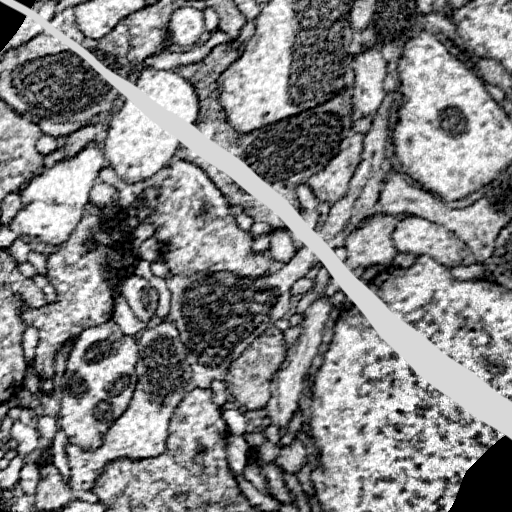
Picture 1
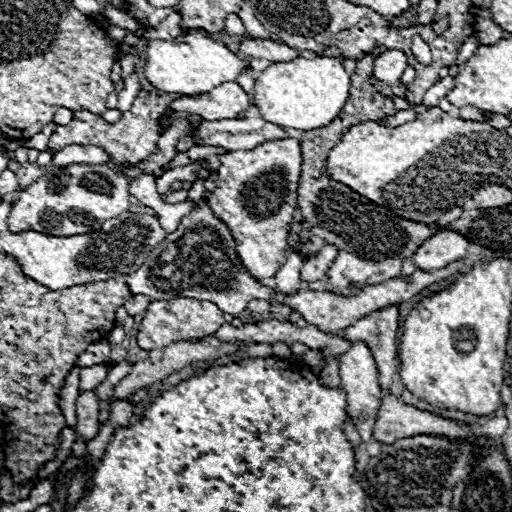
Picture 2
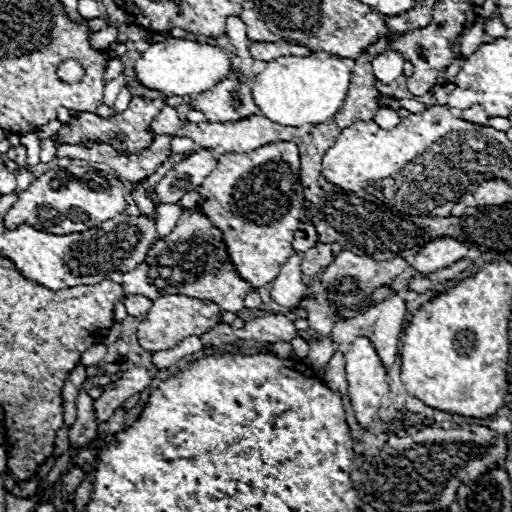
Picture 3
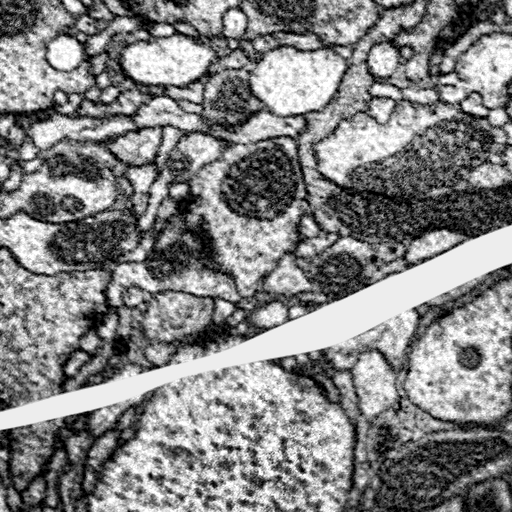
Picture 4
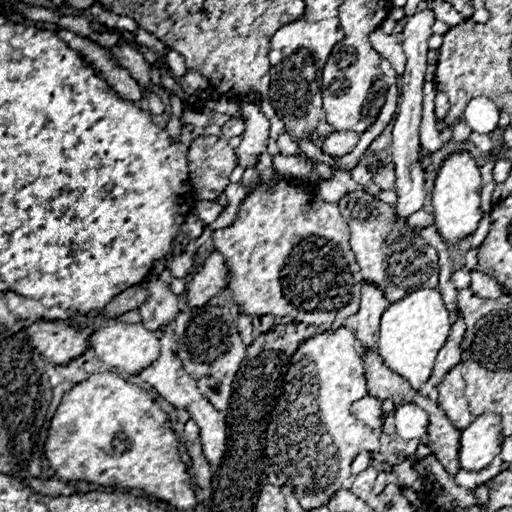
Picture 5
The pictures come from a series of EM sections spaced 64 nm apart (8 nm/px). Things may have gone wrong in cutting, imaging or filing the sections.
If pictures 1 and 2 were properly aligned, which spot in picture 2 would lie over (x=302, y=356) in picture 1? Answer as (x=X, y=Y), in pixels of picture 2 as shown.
(x=210, y=352)

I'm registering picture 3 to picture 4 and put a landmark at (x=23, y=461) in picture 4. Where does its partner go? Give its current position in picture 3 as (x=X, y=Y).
(x=21, y=457)

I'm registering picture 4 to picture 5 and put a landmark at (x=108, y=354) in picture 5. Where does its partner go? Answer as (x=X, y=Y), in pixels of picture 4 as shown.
(x=387, y=392)

